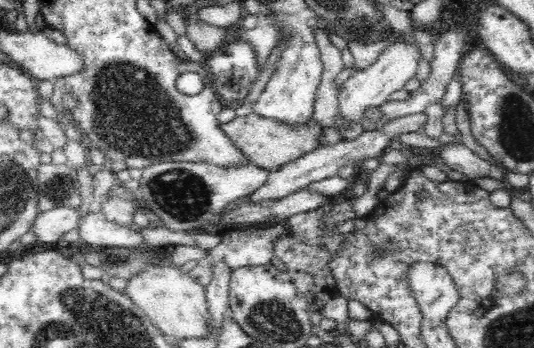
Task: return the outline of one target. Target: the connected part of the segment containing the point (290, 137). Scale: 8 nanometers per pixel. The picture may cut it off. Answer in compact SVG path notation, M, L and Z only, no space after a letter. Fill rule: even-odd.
M256 113L238 116L230 122L221 124L223 132L232 140L236 148L248 156L252 164L270 171L278 170L300 156L320 147L323 128L324 126L313 118L305 125L289 125L283 121L272 120Z

